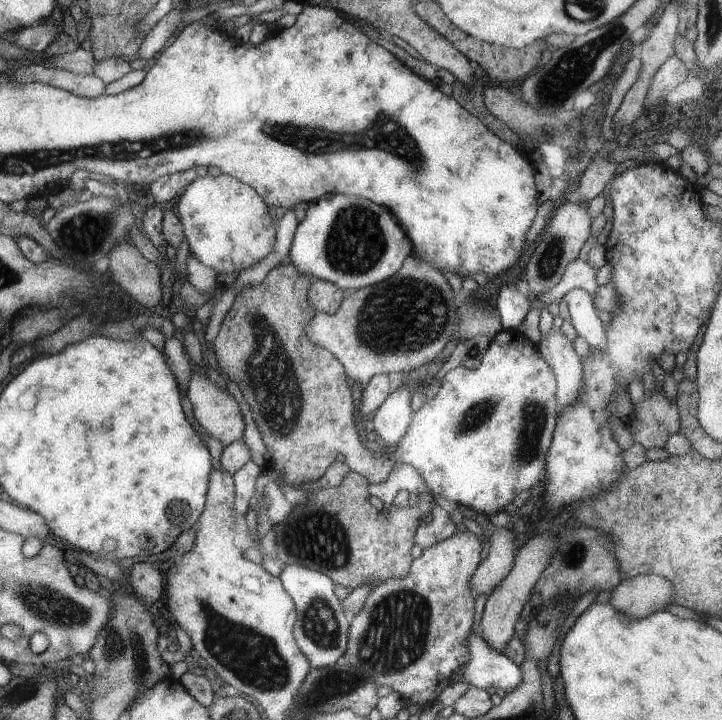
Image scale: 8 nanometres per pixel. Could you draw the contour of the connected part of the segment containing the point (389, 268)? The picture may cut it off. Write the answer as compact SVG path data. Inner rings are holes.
M327 195L309 204L288 255L300 273L331 282L345 291L370 287L390 278L413 251L410 236L391 209L354 195Z

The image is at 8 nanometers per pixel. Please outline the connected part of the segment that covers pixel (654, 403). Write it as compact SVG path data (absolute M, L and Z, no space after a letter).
M658 387L652 395L645 394L645 397L642 404L637 407L634 406L634 412L629 419L629 422L638 420L636 430L631 430L631 426L628 426L628 428L633 435L634 442L640 442L646 450L651 448L665 448L668 439L678 433L682 426L679 419L678 402L668 400L663 390Z

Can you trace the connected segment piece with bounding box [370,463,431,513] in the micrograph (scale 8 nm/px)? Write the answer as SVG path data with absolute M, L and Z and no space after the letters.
M402 463L399 468L392 470L384 483L370 484L372 496L378 496L382 500L385 513L392 506L396 493L402 489L420 495L431 493L421 472L410 463Z

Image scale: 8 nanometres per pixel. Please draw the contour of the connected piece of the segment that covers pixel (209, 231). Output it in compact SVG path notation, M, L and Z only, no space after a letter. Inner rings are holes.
M222 173L218 177L204 175L193 180L177 205L189 252L217 274L239 274L266 259L276 244L274 222L266 201L256 189L236 177Z

